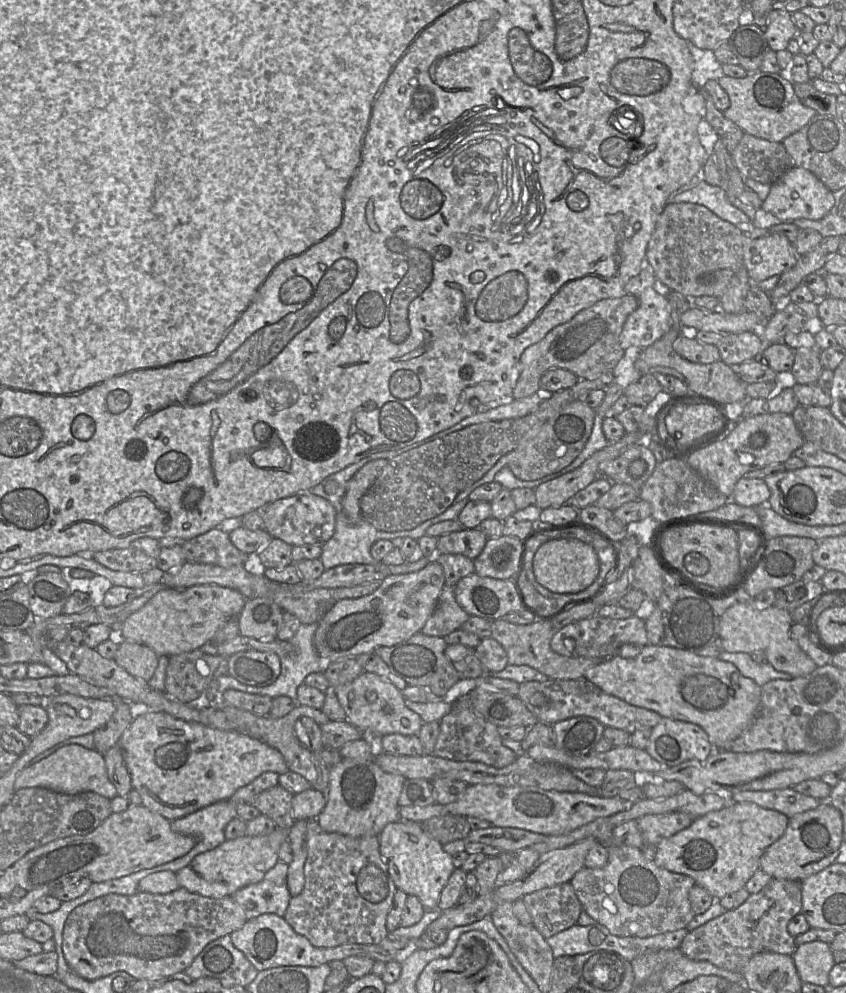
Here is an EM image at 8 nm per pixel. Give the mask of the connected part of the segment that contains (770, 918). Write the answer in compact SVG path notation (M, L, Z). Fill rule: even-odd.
M772 879L760 892L750 894L736 909L727 910L690 931L679 949L689 959L708 961L719 968L742 974L743 967L755 954L775 952L792 957L796 942L787 926L801 911L801 881Z

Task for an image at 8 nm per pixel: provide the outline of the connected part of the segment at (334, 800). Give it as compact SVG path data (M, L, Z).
M363 732L363 737L354 740L351 742L346 743L343 745L338 751L341 755L341 760L331 768L329 768L329 791L328 791L328 801L326 803L326 806L324 809L321 811L321 813L317 816L318 823L320 827L326 831L326 832L336 832L340 833L343 835L348 835L352 837L361 837L361 836L366 836L366 835L378 835L381 833L381 831L384 829L384 827L392 822L397 822L401 820L401 815L400 815L400 805L399 805L399 797L402 792L402 787L403 783L405 781L405 778L401 775L397 774L391 774L383 771L374 761L374 757L378 754L383 752L380 749L380 745L374 747L370 744L370 735L372 733L370 732Z

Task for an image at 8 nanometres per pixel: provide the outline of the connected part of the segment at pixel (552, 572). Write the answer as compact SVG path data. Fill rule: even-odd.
M560 537L542 544L533 558L538 583L555 593L578 593L589 587L599 574L599 560L593 547L576 537Z

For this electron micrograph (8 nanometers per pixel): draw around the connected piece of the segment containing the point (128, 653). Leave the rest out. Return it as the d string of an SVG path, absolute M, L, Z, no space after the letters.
M124 640L118 645L114 661L130 675L148 682L158 667L159 656L145 645Z

